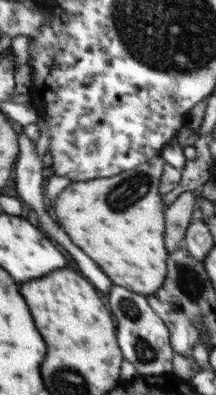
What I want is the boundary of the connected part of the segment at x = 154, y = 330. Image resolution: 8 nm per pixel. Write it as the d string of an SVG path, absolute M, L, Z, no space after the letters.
M114 285L110 295L108 295L108 305L110 311L116 319L116 335L118 335L118 345L128 361L132 361L139 374L147 376L160 376L172 370L172 357L174 350L169 340L170 329L164 321L152 310L148 304L146 296L137 293L130 293L124 287Z

